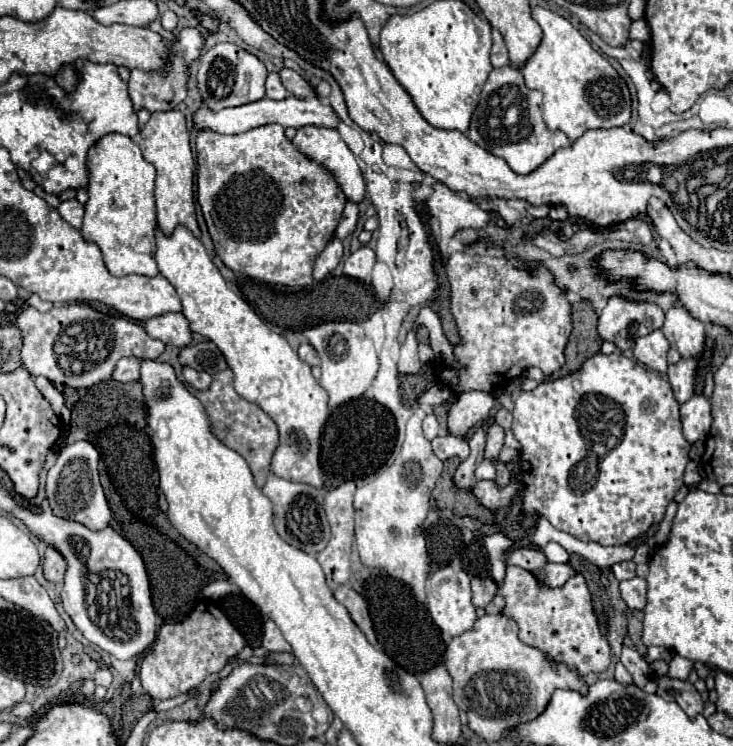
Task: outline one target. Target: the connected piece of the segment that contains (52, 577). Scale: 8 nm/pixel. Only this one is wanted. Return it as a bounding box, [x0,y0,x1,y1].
[43,546,67,582]

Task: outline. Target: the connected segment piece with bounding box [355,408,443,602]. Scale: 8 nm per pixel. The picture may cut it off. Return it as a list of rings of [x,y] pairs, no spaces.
[[[417,408],[407,422],[407,438],[393,466],[355,494],[355,536],[361,562],[365,566],[377,566],[385,574],[411,586],[419,602],[425,602],[423,588],[429,578],[429,554],[419,528],[431,510],[429,496],[443,470],[443,462],[433,454],[431,442],[423,436],[423,418],[425,410]]]

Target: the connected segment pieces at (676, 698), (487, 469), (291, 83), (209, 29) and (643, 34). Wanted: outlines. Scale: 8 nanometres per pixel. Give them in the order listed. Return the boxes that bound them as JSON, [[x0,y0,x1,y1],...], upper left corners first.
[[657,676,703,718],[475,460,495,480],[279,68,313,98],[191,10,219,34],[629,18,651,42]]

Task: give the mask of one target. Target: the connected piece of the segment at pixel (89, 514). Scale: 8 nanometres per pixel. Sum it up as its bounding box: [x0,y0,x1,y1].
[47,440,111,530]

